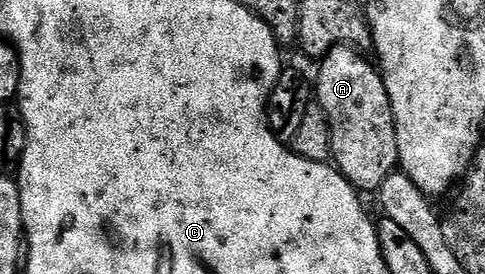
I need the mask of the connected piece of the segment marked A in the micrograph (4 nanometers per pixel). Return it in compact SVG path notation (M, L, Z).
M337 44L320 57L321 69L315 80L315 103L322 108L329 123L330 154L338 172L358 193L376 193L398 167L395 118L391 98L374 61L360 56L351 44Z

